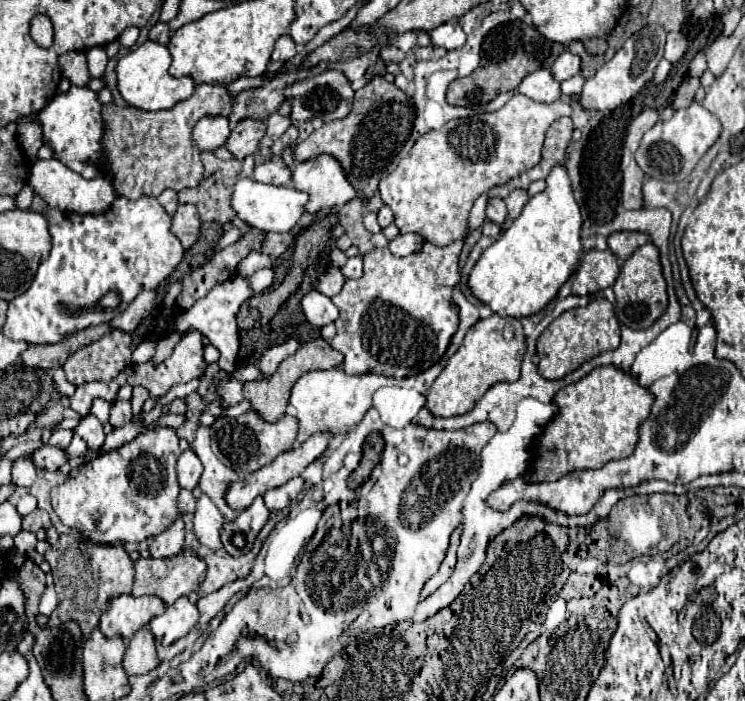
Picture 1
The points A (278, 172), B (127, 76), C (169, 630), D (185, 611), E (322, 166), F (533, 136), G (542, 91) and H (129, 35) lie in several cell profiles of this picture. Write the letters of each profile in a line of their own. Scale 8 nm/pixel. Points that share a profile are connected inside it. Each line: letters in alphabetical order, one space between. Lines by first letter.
A
B
C D
E
F
G
H

